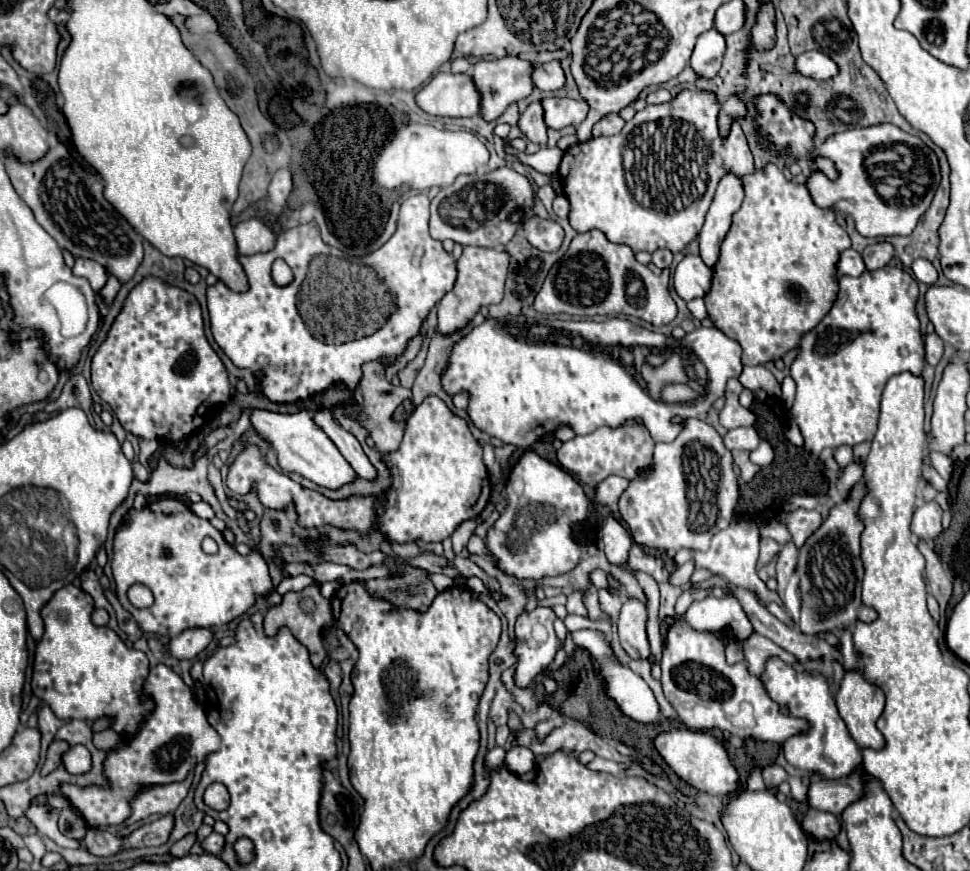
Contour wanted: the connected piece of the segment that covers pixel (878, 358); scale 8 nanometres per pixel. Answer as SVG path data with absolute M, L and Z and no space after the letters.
M885 265L879 271L867 271L861 277L839 277L839 295L827 317L801 339L801 353L791 365L791 377L797 385L793 399L793 419L805 439L805 449L821 453L837 445L857 445L871 441L879 419L881 393L889 377L911 371L919 375L925 367L923 333L917 317L919 285L911 273L901 267Z

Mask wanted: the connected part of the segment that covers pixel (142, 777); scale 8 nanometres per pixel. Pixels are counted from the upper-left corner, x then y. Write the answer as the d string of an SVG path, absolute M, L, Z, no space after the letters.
M155 665L145 681L145 693L155 697L155 711L149 715L141 731L133 737L123 737L123 745L107 753L105 775L109 787L75 787L63 785L61 793L85 817L89 827L119 825L131 815L129 799L143 785L183 781L187 773L211 751L219 749L219 733L207 723L203 707L197 703L193 691L167 665Z

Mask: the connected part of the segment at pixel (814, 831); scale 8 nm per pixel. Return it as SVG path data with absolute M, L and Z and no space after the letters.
M809 809L801 827L811 839L833 839L839 833L839 819L831 813Z

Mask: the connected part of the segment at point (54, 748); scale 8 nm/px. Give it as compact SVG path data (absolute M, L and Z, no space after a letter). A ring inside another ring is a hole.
M59 739L49 745L49 749L47 749L47 761L45 761L45 765L41 767L41 775L43 775L43 777L63 765L61 757L63 757L63 753L65 753L67 749L69 749L69 745L67 745L65 741L59 741Z

